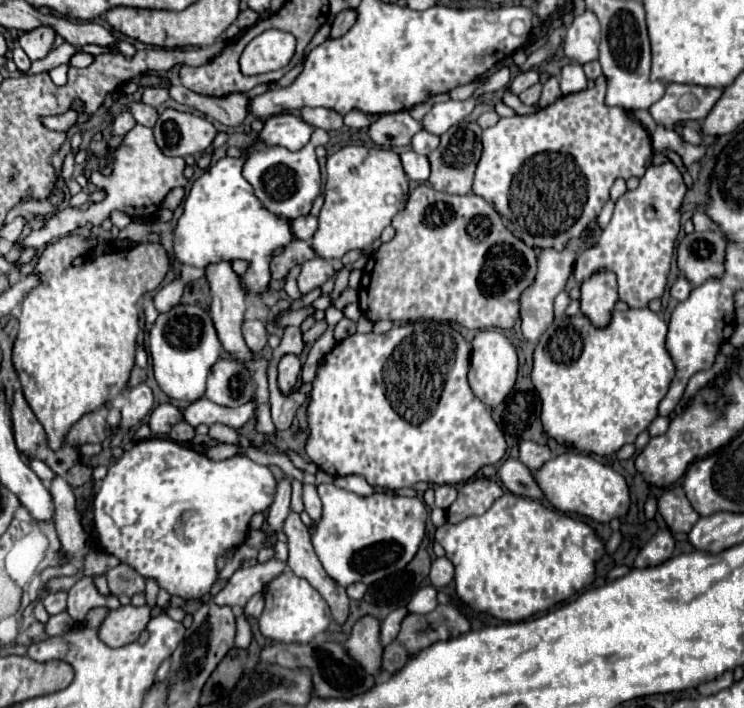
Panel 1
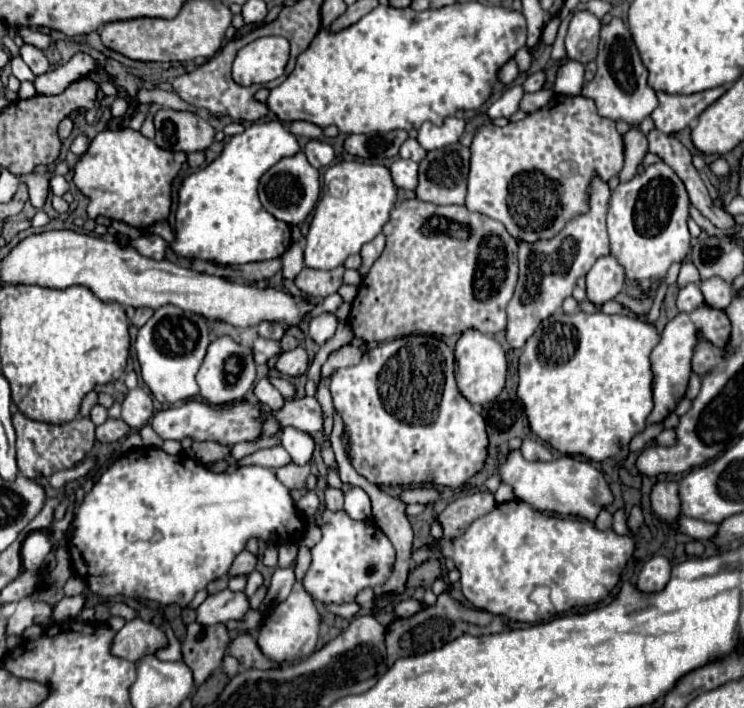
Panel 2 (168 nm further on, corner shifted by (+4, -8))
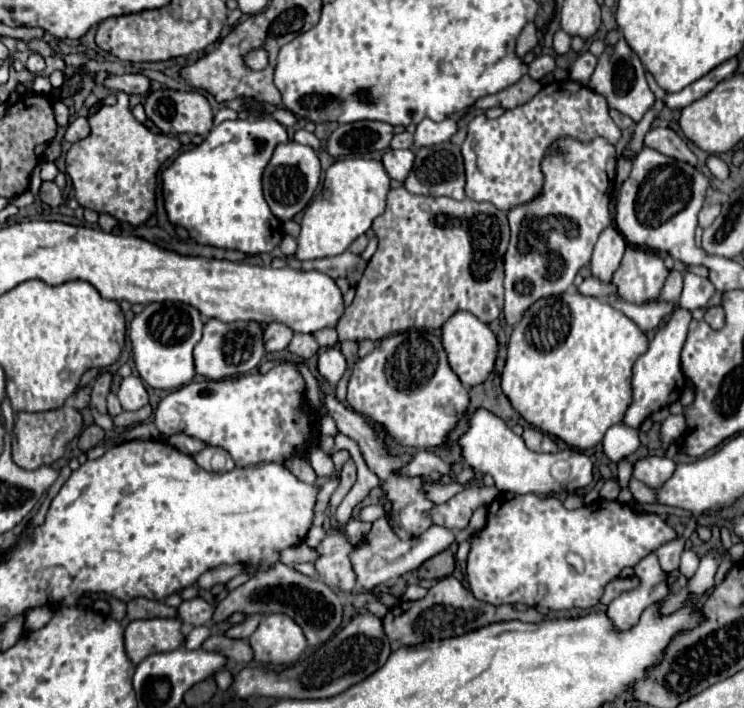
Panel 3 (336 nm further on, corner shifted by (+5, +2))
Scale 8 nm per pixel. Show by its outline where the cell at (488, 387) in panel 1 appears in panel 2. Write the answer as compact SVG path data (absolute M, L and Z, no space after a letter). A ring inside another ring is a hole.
M465 330L455 344L455 378L459 392L473 404L487 404L505 388L505 350L491 336L479 330Z

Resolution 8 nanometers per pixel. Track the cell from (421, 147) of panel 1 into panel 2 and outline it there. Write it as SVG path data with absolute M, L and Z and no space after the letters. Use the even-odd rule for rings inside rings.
M413 138L405 140L401 150L399 150L399 158L409 158L409 160L415 160L415 162L421 162L425 156L427 156L427 150L421 148L421 144Z

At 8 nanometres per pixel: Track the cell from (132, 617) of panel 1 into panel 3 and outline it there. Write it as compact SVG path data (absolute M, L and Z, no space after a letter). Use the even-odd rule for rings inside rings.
M150 618L134 620L124 632L126 654L134 664L140 664L150 654L170 652L182 646L184 636L180 632L178 618Z

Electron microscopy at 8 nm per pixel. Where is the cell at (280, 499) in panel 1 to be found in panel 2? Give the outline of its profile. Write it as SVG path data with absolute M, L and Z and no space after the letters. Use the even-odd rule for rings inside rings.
M243 550L243 552L235 558L233 566L229 568L227 578L235 578L235 576L249 576L249 574L255 570L255 566L257 566L257 558L255 558L251 552Z

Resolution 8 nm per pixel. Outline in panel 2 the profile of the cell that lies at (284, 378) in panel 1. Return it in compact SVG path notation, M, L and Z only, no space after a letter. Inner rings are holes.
M297 346L295 350L281 354L275 368L287 376L301 376L309 368L309 356L303 346Z

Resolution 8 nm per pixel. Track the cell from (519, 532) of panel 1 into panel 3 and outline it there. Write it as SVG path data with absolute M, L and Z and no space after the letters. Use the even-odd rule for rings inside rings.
M502 492L488 506L486 526L470 538L470 552L466 560L466 580L472 594L488 604L536 604L538 584L548 586L548 596L540 602L548 610L568 610L568 608L592 608L600 602L604 586L618 578L620 570L626 566L636 566L638 560L648 556L652 550L676 538L676 532L660 520L656 514L638 514L628 504L618 500L596 500L592 506L582 506L576 510L566 510L562 502L554 496L540 498L536 494L512 494ZM568 554L580 556L584 566L578 570L568 564Z

